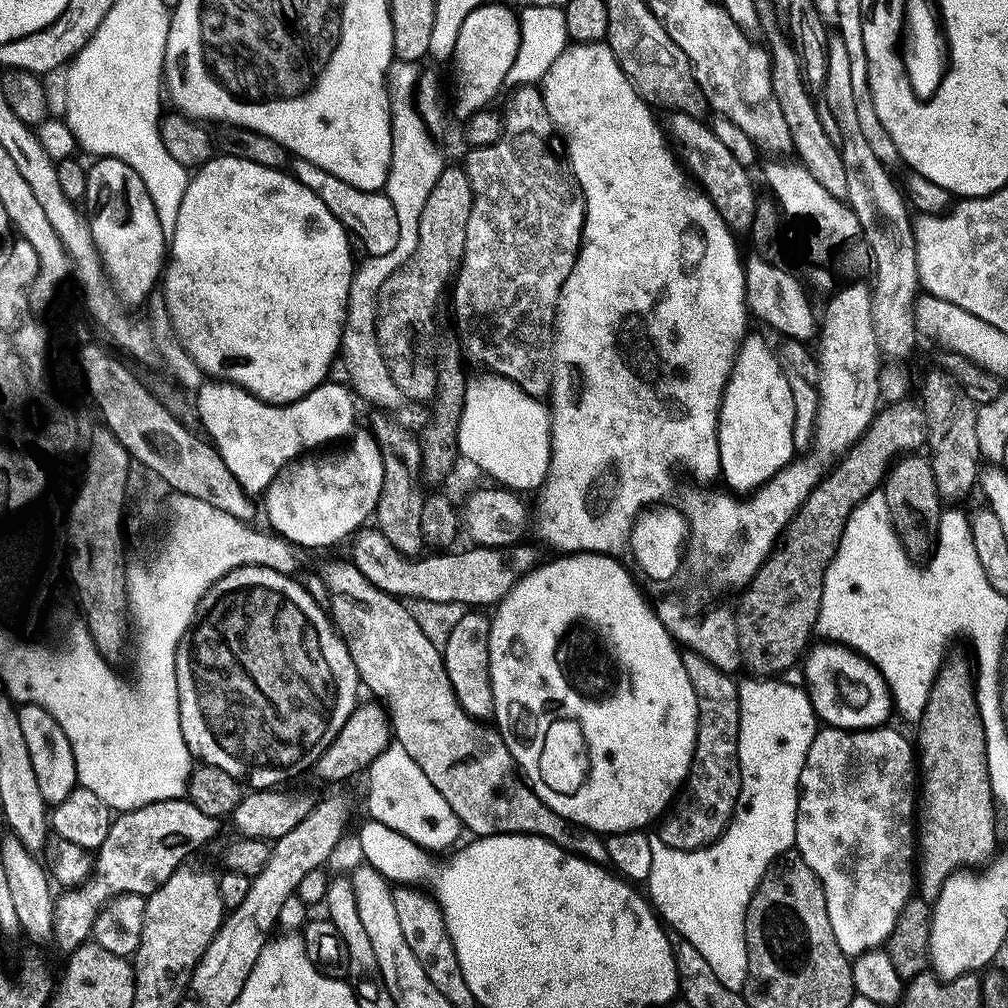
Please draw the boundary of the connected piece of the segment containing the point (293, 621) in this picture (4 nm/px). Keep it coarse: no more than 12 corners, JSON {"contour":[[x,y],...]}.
{"contour":[[245,567],[191,637],[201,765],[276,790],[319,765],[360,675],[325,605]]}

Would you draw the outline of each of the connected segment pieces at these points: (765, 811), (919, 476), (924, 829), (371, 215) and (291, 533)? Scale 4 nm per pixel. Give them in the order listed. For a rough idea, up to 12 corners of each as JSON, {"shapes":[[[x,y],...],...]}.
{"shapes":[[[797,666],[740,684],[742,794],[722,839],[653,838],[646,885],[726,990],[748,907],[796,847],[818,717]],[[920,454],[897,459],[882,491],[909,556],[940,539],[940,491]],[[974,668],[918,722],[918,892],[997,855]],[[296,160],[294,175],[326,202],[369,257],[398,246],[384,192],[358,190]],[[371,431],[281,472],[271,529],[332,548],[376,515],[384,463]]]}

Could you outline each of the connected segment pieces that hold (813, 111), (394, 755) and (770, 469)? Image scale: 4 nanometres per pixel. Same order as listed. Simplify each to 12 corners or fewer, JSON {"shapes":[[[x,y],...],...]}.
{"shapes":[[[759,7],[774,94],[795,153],[834,198],[847,201],[846,166],[820,117],[801,57]],[[393,742],[372,763],[371,819],[433,854],[462,825]],[[749,343],[720,408],[720,471],[751,494],[797,459],[785,361]]]}

